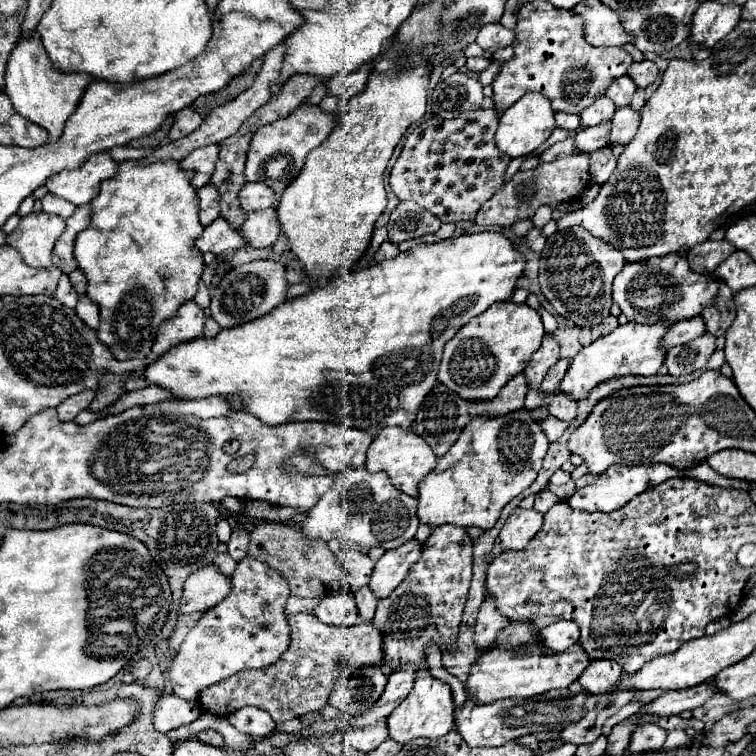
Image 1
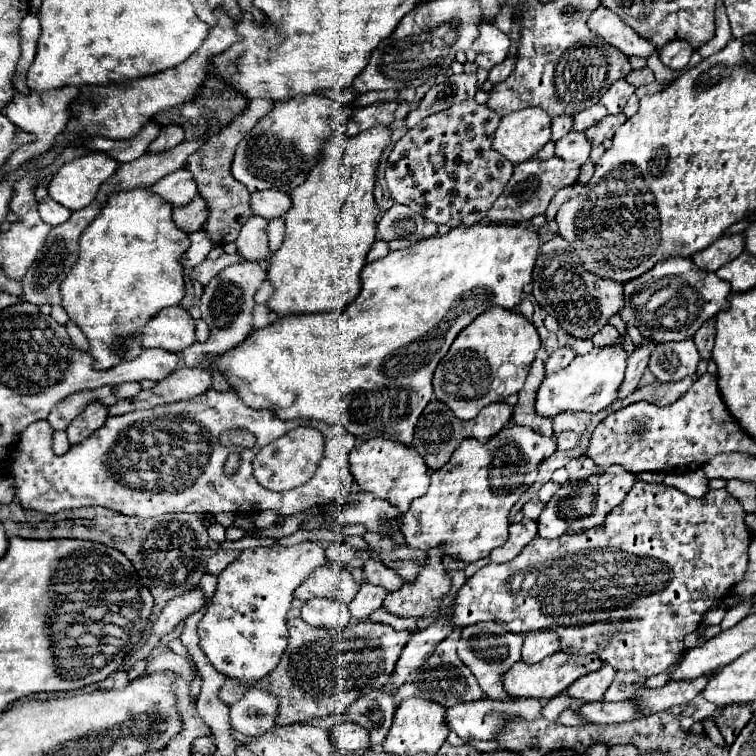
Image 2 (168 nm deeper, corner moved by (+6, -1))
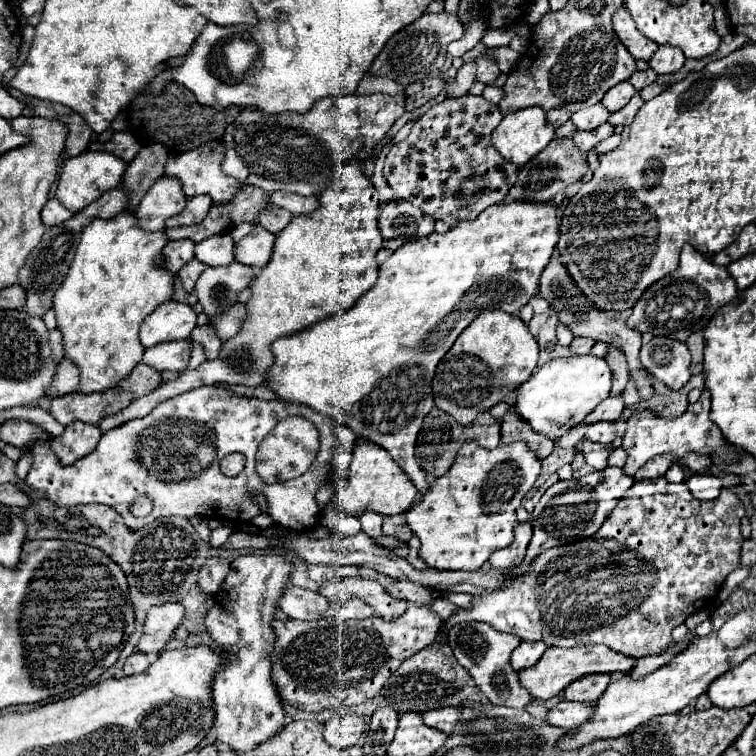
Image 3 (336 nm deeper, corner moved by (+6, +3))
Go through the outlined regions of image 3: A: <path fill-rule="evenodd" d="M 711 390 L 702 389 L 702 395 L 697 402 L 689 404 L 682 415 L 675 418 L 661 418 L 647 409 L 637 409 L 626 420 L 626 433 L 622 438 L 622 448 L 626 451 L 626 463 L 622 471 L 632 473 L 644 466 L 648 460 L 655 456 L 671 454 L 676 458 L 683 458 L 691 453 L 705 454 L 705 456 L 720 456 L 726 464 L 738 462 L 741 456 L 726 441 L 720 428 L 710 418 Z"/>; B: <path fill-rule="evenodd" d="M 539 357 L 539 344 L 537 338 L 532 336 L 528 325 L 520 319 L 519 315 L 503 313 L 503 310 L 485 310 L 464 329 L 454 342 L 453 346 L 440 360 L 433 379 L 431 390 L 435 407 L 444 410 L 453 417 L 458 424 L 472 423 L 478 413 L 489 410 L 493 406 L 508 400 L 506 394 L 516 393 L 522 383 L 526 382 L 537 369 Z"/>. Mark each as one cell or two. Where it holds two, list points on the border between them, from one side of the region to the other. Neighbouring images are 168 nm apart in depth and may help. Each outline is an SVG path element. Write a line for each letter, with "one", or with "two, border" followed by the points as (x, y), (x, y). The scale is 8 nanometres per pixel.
A: one
B: one

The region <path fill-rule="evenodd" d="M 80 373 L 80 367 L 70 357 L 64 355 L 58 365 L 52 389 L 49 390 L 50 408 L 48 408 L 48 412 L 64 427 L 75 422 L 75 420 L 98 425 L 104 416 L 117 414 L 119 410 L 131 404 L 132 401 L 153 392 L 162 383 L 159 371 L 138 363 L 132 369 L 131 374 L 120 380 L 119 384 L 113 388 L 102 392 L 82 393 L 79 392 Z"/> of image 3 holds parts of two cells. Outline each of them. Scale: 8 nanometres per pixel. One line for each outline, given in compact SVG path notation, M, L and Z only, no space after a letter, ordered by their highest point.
M64 355L58 365L58 371L54 378L54 383L52 383L52 389L49 390L48 397L51 399L79 391L80 373L80 367L70 357Z
M138 363L128 377L120 380L119 384L102 392L82 393L79 391L65 394L50 399L50 408L48 412L52 414L55 420L65 426L75 422L75 420L98 425L104 416L117 414L119 410L131 404L132 401L146 396L153 392L161 382L161 373L142 363Z

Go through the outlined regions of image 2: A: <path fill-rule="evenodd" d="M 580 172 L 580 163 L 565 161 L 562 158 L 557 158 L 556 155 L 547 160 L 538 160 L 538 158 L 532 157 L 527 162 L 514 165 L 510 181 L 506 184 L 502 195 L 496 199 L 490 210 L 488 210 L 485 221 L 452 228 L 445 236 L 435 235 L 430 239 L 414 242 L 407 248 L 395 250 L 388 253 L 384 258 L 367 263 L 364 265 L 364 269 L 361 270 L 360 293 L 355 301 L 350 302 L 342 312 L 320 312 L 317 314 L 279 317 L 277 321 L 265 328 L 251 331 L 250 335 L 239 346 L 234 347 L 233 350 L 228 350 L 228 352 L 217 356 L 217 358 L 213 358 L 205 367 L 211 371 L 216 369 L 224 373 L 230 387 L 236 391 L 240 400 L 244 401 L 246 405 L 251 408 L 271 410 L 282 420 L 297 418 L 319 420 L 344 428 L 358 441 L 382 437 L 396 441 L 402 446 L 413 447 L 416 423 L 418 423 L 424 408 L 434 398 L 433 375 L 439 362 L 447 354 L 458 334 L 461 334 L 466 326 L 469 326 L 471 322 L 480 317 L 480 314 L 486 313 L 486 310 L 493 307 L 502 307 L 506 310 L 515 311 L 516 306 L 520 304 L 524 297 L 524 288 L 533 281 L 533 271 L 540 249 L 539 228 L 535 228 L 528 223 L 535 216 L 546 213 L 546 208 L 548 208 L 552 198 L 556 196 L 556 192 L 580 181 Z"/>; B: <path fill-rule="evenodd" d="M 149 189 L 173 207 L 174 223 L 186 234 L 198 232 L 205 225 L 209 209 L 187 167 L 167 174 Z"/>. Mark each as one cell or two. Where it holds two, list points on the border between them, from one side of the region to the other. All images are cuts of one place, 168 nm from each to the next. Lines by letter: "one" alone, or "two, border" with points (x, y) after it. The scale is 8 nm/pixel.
A: two, border (486, 220), (507, 224), (527, 224)
B: two, border (199, 193), (186, 205), (177, 206), (173, 209)

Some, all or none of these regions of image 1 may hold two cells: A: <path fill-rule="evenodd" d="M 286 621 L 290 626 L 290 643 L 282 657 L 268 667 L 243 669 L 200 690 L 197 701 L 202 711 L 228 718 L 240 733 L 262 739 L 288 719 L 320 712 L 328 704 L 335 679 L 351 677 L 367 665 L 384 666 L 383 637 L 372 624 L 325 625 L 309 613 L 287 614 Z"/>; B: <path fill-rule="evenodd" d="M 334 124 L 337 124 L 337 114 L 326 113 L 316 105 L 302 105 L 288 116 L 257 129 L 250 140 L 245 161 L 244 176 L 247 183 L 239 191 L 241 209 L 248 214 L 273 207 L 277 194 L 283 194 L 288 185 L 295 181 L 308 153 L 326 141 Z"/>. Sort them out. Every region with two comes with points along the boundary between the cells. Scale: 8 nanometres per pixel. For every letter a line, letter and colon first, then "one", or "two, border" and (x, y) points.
A: two, border (228, 718), (238, 708), (251, 705), (263, 708), (276, 724)
B: two, border (247, 182), (260, 181), (276, 194)

